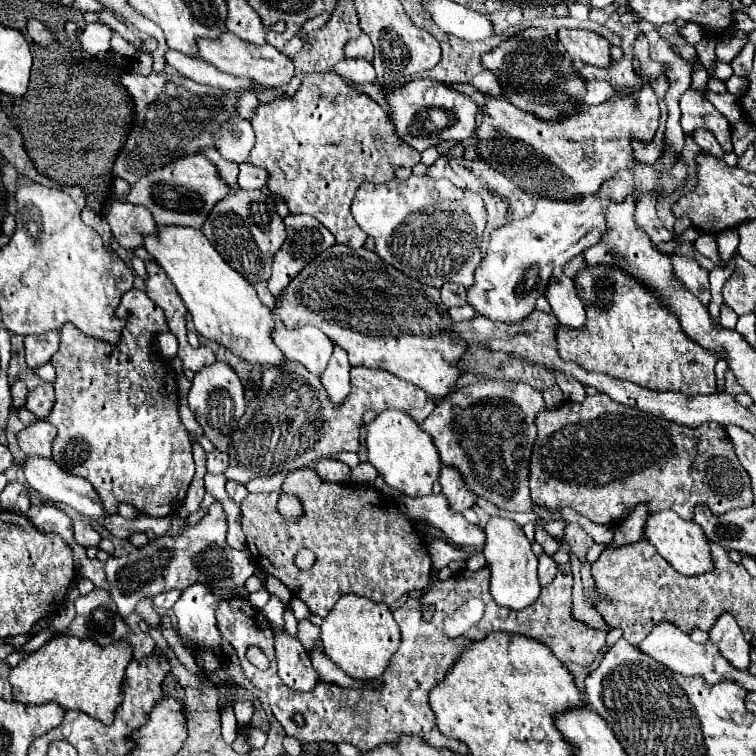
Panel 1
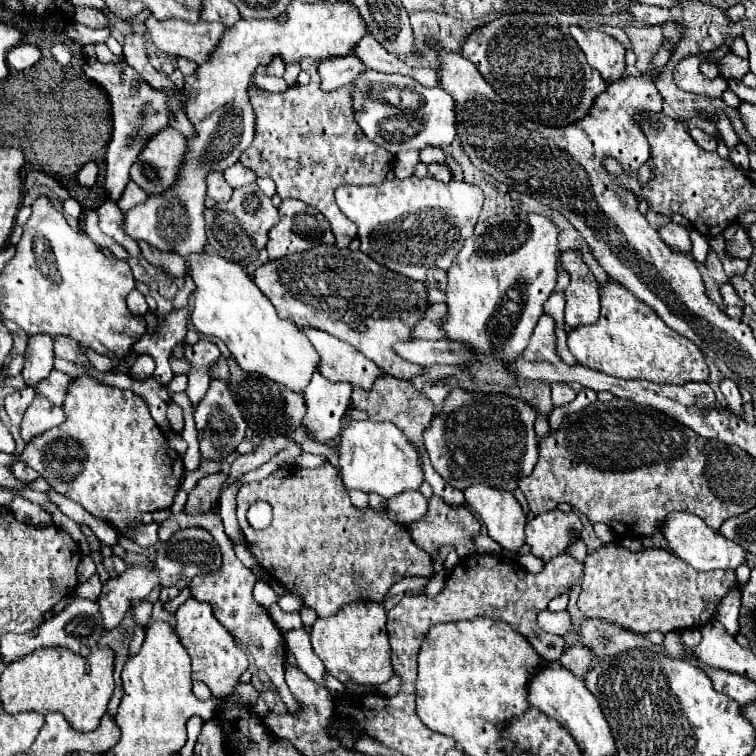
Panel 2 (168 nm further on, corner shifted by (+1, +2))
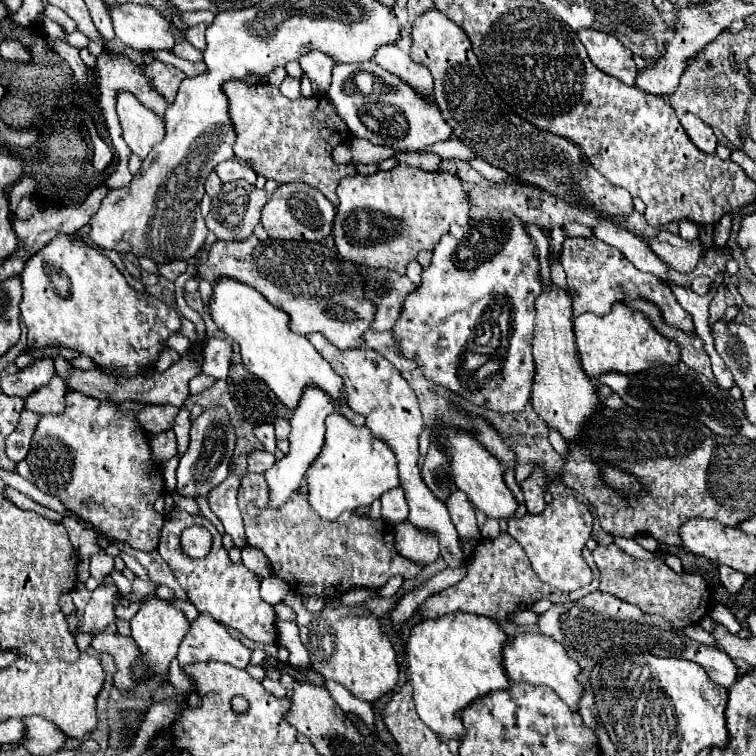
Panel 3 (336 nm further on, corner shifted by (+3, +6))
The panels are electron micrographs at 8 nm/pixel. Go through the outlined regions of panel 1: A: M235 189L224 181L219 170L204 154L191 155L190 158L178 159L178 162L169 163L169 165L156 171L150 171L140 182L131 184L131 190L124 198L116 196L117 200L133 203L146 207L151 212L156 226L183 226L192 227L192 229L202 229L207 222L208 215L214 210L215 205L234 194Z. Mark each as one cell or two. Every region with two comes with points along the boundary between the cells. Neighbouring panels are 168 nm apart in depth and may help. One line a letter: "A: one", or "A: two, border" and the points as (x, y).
A: one

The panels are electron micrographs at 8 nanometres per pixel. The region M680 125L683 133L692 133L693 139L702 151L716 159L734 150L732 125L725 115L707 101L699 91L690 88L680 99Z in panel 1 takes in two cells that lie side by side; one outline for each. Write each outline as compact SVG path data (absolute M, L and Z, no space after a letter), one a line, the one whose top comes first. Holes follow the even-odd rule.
M690 88L680 99L680 125L683 133L693 134L695 129L711 131L727 154L734 150L732 145L732 125L725 115L707 101L699 91Z
M695 129L692 135L695 143L702 151L707 152L716 159L723 159L726 153L720 147L719 141L717 141L717 138L711 131L707 129Z

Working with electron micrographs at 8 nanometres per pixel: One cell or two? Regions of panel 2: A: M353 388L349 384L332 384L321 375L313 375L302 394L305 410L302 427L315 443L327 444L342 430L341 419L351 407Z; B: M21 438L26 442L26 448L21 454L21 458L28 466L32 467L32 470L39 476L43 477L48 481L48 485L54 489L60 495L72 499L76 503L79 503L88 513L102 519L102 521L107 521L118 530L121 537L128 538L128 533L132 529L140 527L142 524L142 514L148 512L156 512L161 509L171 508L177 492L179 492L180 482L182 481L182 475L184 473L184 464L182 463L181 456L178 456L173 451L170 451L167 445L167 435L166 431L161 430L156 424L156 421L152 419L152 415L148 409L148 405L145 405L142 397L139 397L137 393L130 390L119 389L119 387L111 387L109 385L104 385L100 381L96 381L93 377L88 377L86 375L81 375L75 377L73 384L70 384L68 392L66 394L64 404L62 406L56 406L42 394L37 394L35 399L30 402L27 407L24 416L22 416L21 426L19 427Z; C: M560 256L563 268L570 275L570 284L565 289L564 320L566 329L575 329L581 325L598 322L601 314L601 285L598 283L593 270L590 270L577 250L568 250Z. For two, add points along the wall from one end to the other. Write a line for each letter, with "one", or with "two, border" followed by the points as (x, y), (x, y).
A: one
B: two, border (62, 406), (63, 420), (52, 428), (37, 434), (26, 444)
C: one

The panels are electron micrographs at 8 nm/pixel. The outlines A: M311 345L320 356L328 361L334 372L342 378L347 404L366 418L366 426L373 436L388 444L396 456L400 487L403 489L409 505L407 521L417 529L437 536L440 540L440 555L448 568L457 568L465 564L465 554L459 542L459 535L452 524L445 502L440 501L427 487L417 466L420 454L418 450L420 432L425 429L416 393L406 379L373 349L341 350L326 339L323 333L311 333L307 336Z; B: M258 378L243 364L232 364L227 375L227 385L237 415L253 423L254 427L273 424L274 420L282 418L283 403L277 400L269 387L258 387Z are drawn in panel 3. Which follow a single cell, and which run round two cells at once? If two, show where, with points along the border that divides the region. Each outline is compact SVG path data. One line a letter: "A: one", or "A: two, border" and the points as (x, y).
A: one
B: one

